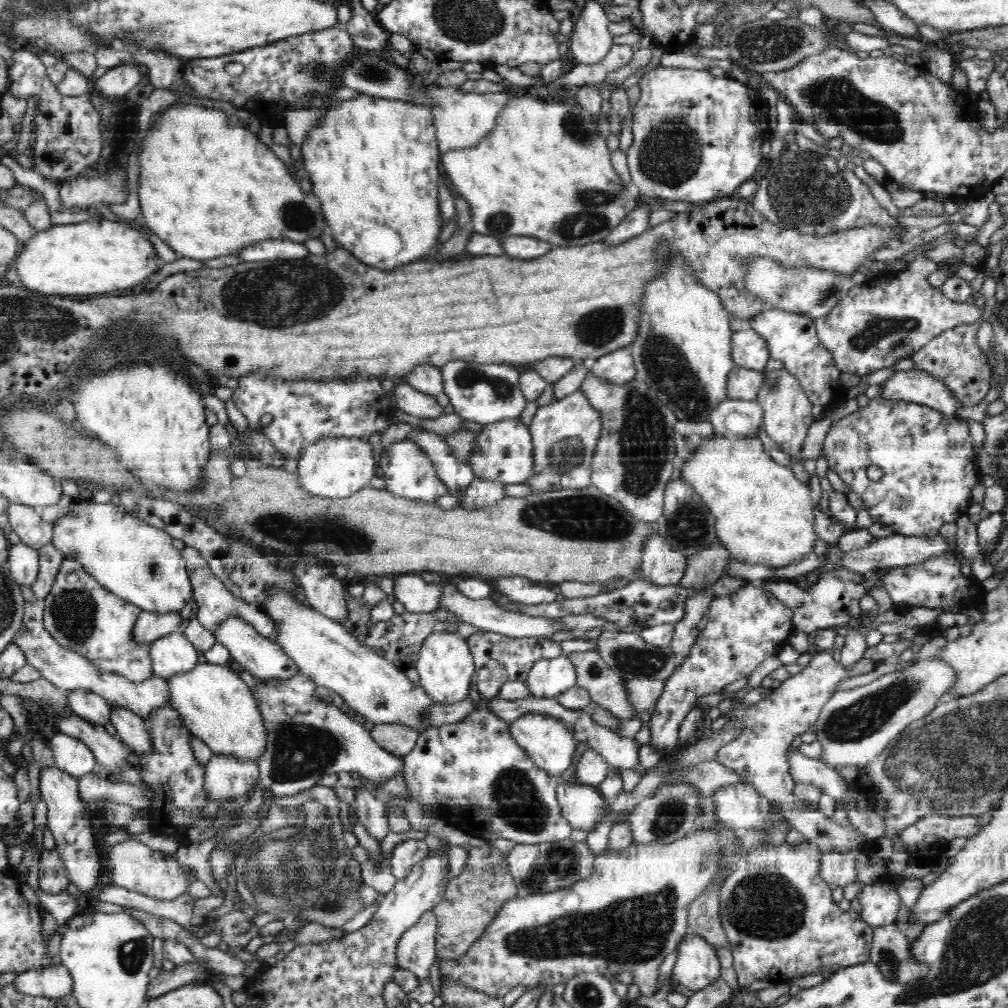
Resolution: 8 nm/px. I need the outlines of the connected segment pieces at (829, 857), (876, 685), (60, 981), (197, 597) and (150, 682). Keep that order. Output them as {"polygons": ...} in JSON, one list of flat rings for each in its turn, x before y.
{"polygons":[[[830,852,820,860,820,875,827,883,846,886,857,879,855,856]],[[926,657,925,659,918,661,915,665,908,667,907,669,898,668,894,672,886,673,881,677,873,680,872,682,864,685,858,686,852,689,847,689,843,691,836,691,830,696,828,702,824,704,824,708,822,708,822,712,820,712,820,716,817,720,816,725,816,743,821,748,822,754,817,758,820,762,831,766,832,768,838,768,838,766,852,766,852,768,864,768,866,764,870,764,876,756,880,756,880,752,890,744,891,740,897,738,897,736,910,724,910,722,914,722,914,720,918,720,918,718,922,718,922,716,926,716,939,702,939,700,945,696,945,694,950,690,950,687,955,683,955,672,951,666,948,666,941,658,935,657]],[[56,960,54,967,30,969,18,974,14,980,16,991,52,1000,67,996,73,990,70,971]],[[185,546,183,549,183,559,185,560,186,568,192,584,192,603,194,606,193,615,198,618,198,622,210,630,212,634,216,634,216,628,220,622,237,616,242,620,247,620,248,624,251,624,258,634,261,634,264,638,270,638,272,632,274,632,275,623,264,612,260,611,260,608,253,606,252,603,244,602,244,599,236,598,236,595,230,593,219,578,211,571,208,561,200,554,199,550,192,548,191,546]],[[25,602,22,626,16,632,16,638,13,641,22,649,27,662,40,670,42,678,46,678,57,688,64,688,68,692,78,690,78,688,95,692,103,696,111,708,121,706,134,712,141,719,148,716,148,712,152,712,152,708,170,705,168,683,163,678,153,675,148,680,128,680,126,676,120,676,116,672,103,672,98,664,92,664,91,660,88,660,82,653,72,652,70,648,64,648,45,628,43,623,44,609,42,603]]]}

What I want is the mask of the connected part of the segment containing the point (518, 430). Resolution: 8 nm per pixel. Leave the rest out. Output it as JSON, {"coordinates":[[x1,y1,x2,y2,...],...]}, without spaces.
{"coordinates":[[516,416,509,417,508,420,484,424,483,431,478,432,476,441,474,441,468,464,478,479,494,480,505,485,524,484,532,476,532,438,530,429,523,425]]}

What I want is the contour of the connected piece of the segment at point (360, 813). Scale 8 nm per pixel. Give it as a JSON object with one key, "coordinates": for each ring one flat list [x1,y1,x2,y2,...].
{"coordinates":[[356,789,357,818,364,826,368,835,375,838,380,845,387,834,390,834,386,814,386,804,380,803,372,793,366,789]]}

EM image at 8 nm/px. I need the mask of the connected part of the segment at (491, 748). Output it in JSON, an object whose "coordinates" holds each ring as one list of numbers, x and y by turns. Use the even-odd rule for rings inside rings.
{"coordinates":[[474,686,470,687,469,697,475,702,475,707,466,718,422,730,412,752,402,757,406,796,419,802,424,813,488,842,502,837,515,840,518,845,538,845,570,837,573,829,563,818,556,797,556,790,562,782,560,775,550,776,534,764,510,734,510,723,484,707,484,698]]}

